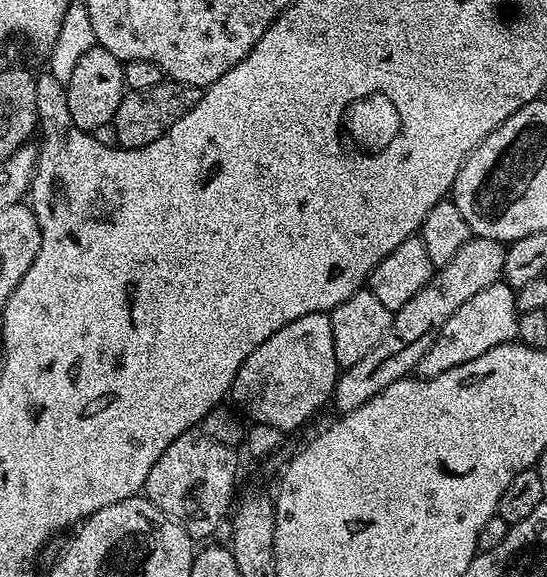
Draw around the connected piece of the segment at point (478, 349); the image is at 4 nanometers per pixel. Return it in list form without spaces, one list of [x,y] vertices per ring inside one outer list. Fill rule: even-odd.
[[[497,282],[486,286],[486,290],[478,290],[470,302],[462,302],[454,314],[446,321],[446,326],[438,330],[430,350],[422,354],[422,358],[416,363],[416,372],[421,377],[437,376],[446,370],[454,370],[454,366],[462,366],[462,362],[474,362],[486,350],[494,350],[494,346],[516,340],[516,293],[503,282]]]

